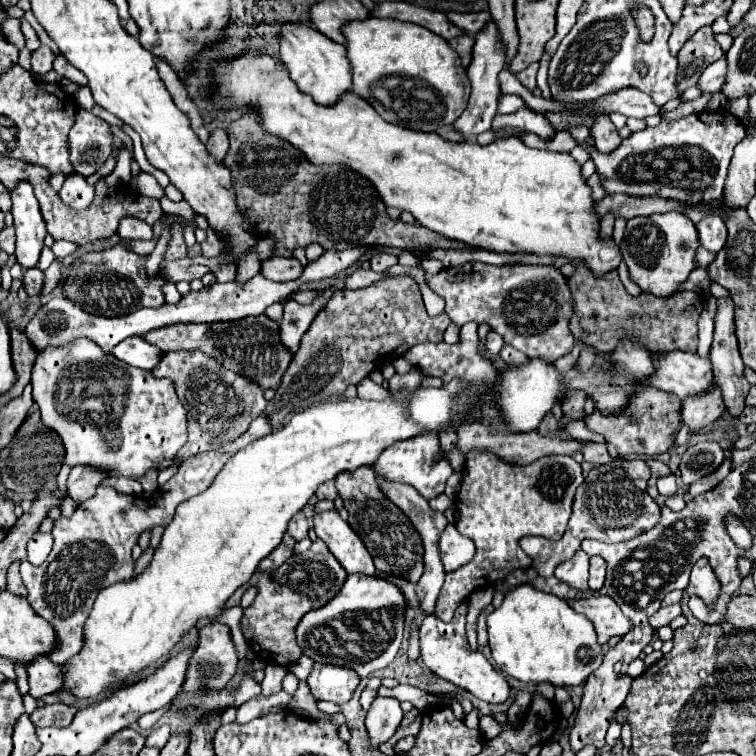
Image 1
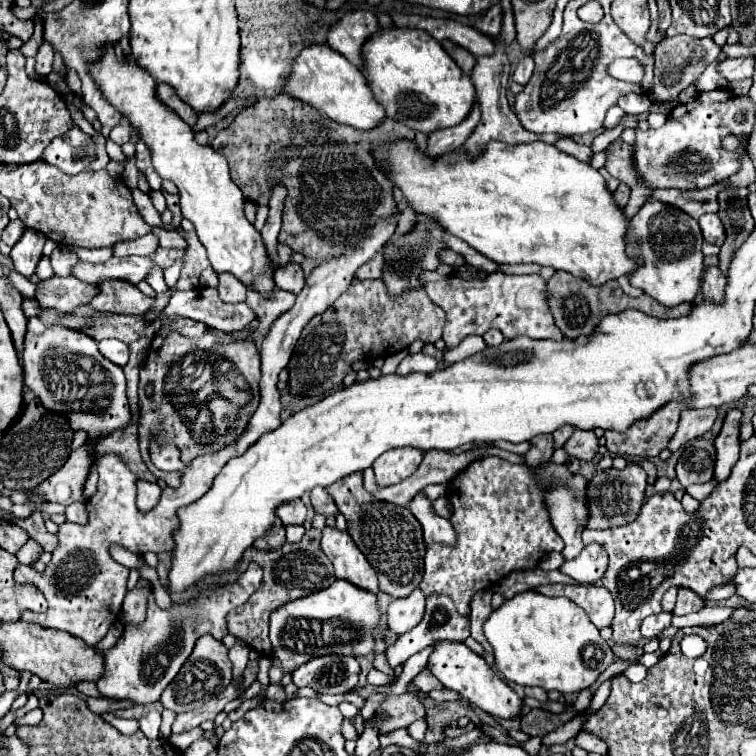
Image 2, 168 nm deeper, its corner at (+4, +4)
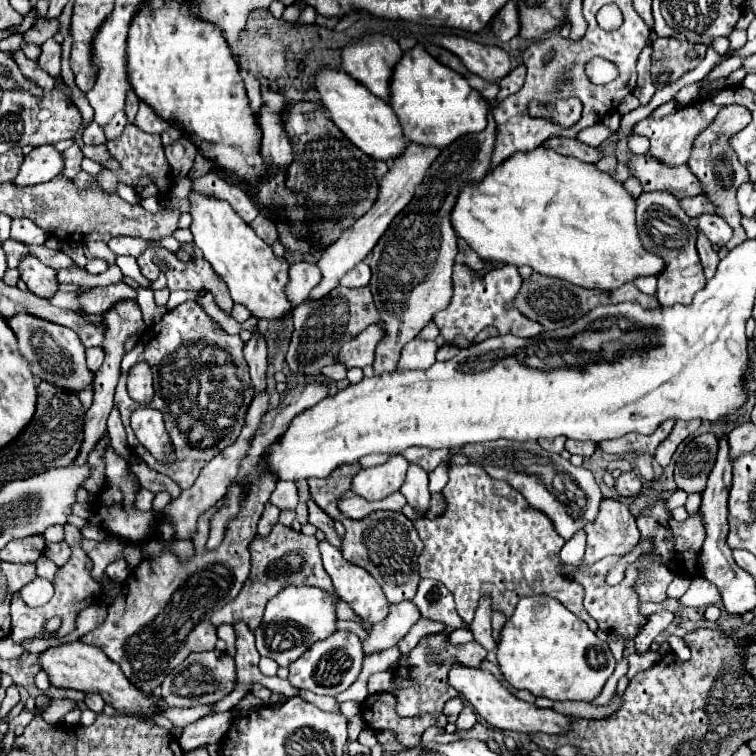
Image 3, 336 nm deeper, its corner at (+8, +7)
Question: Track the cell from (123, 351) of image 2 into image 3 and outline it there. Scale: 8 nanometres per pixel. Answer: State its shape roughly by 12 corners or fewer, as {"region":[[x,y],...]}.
{"region":[[101,347],[87,349],[87,365],[97,371],[105,361]]}

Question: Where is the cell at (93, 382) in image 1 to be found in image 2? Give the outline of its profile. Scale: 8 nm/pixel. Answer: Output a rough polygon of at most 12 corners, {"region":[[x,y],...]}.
{"region":[[27,320],[25,384],[89,438],[129,424],[123,368]]}

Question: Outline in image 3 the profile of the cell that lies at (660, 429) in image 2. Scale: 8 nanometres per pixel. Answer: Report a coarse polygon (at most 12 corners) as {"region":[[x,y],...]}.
{"region":[[667,419],[651,435],[627,433],[601,441],[605,453],[653,455],[671,433],[675,419]]}

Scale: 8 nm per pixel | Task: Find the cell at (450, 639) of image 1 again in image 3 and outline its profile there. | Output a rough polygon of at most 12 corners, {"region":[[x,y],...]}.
{"region":[[457,661],[449,685],[493,727],[565,733],[569,719]]}

